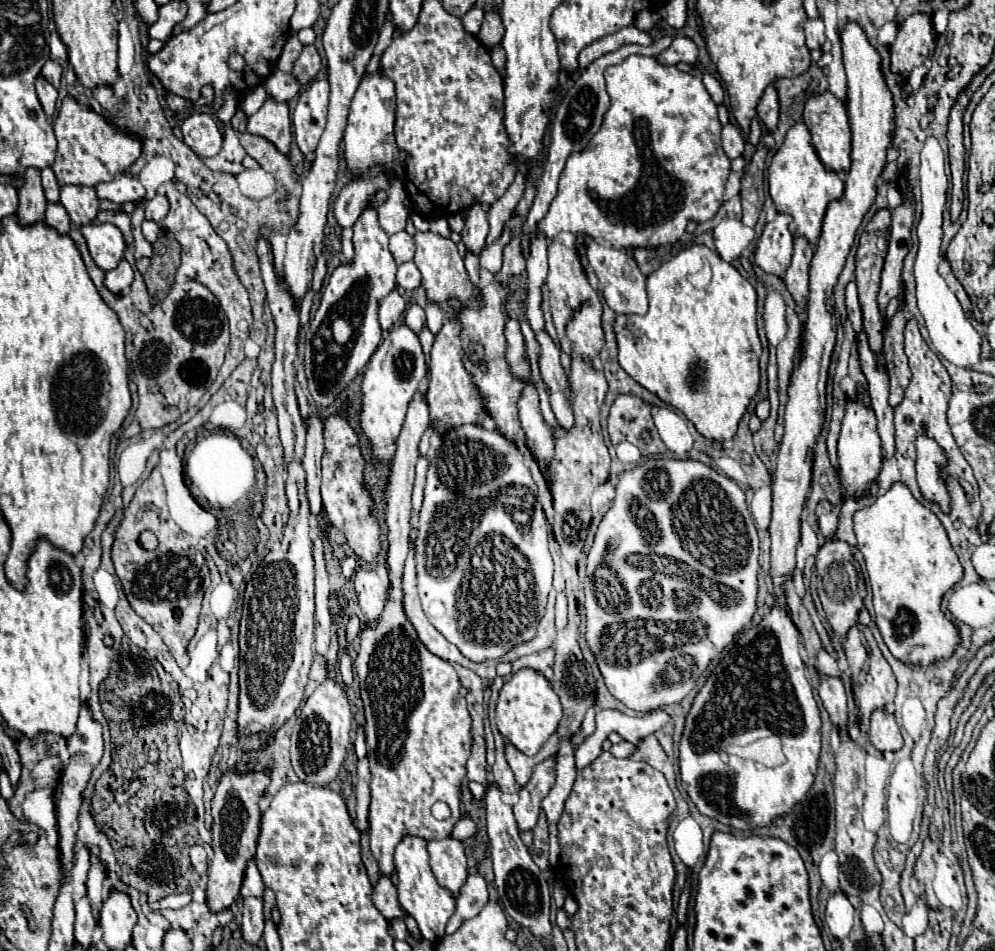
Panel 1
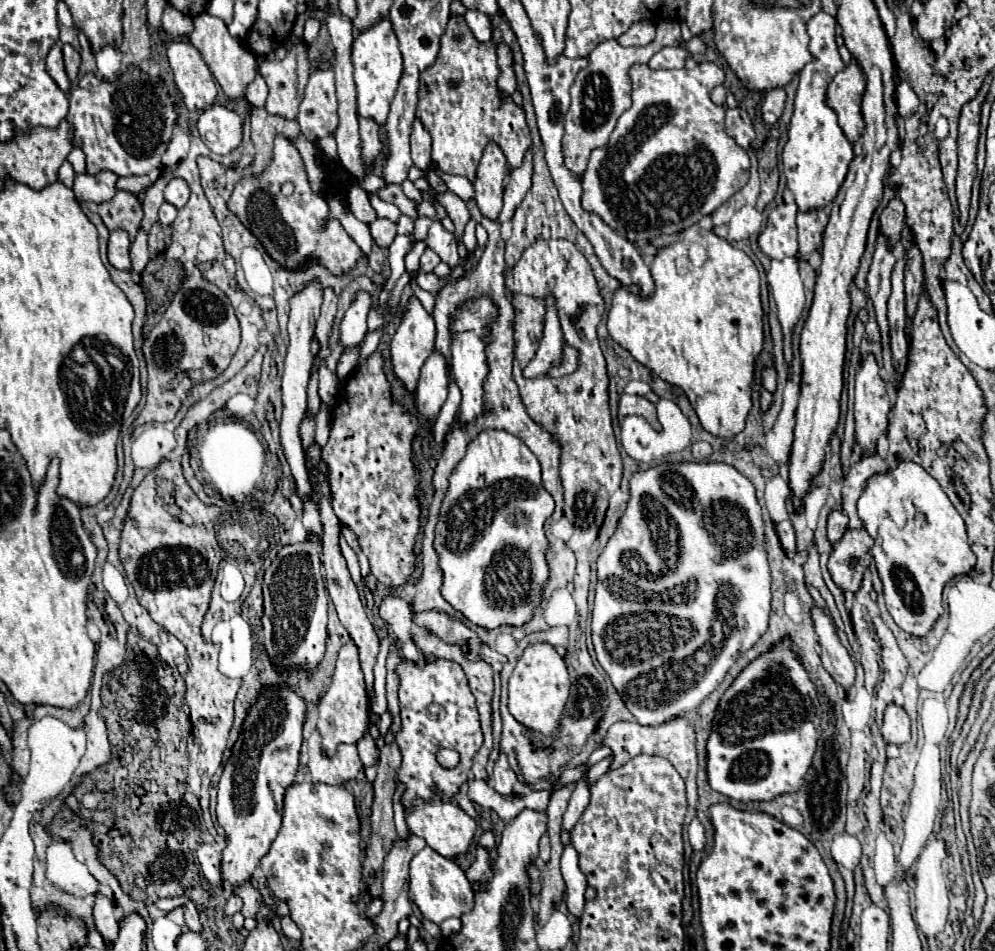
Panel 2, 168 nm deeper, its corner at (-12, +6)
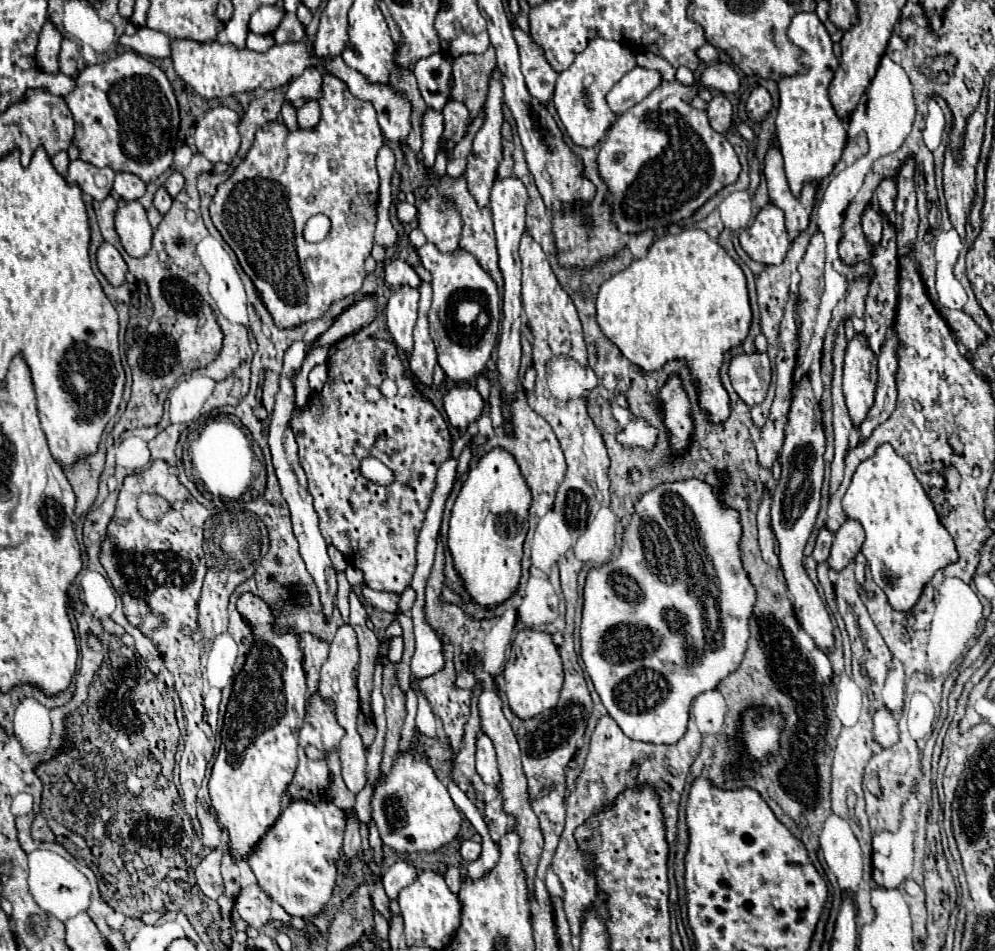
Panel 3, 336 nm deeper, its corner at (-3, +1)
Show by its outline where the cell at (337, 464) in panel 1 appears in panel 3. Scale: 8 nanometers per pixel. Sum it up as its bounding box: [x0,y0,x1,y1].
[291,338,451,594]

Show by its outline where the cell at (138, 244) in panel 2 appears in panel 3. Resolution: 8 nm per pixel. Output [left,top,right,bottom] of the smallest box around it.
[115,200,153,258]

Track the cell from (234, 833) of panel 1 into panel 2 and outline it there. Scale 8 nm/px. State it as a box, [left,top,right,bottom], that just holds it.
[216,685,306,887]

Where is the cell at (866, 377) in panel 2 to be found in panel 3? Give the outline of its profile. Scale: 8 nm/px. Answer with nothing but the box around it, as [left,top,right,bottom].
[843,334,877,428]

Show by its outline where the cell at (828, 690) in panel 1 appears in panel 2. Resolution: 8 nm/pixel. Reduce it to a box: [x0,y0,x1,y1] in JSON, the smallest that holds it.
[812,605,854,689]

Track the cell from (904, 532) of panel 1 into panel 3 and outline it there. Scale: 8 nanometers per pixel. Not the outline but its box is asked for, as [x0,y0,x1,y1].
[843,444,959,614]

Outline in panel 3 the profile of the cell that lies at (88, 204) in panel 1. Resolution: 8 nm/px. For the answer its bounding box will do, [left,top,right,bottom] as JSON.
[67,160,115,202]

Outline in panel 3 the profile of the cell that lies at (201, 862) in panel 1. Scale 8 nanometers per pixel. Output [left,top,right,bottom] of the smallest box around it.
[195,850,223,900]

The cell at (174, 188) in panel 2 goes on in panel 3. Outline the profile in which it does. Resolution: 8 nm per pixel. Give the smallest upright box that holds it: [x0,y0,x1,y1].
[163,170,183,198]

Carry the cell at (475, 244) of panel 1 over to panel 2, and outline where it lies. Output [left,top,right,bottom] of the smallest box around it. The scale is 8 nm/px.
[472,141,508,219]

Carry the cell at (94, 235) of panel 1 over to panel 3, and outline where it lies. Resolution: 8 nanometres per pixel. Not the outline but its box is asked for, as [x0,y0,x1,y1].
[97,242,127,286]

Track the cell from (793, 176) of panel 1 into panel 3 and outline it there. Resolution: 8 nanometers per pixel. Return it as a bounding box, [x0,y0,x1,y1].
[775,12,847,198]

